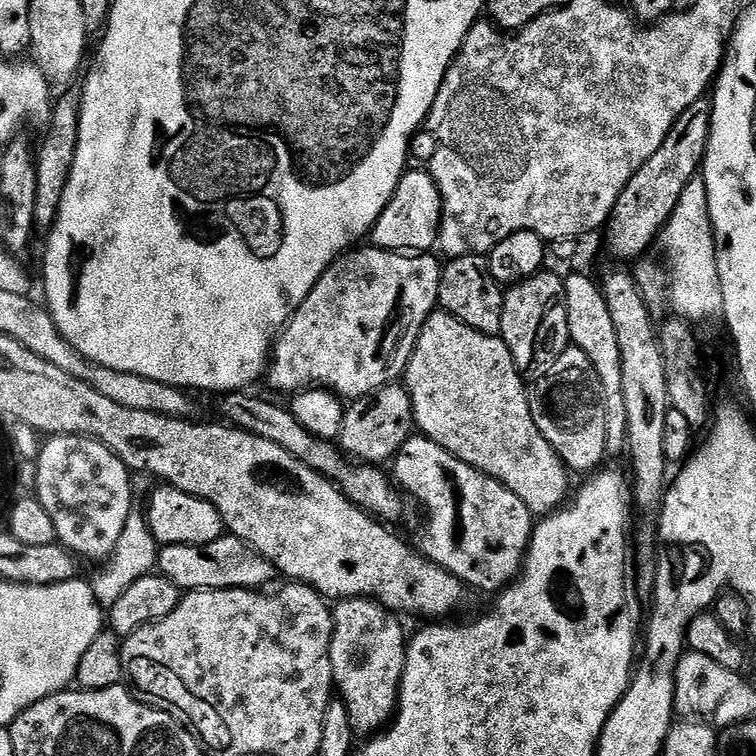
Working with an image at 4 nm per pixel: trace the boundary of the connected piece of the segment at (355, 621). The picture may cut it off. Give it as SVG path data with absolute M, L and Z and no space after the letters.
M355 596L353 600L342 600L335 605L332 613L334 634L330 646L332 679L339 699L343 700L346 710L350 710L350 726L360 738L368 738L381 731L396 714L396 704L400 700L400 678L406 662L406 635L400 625L401 617L367 596Z

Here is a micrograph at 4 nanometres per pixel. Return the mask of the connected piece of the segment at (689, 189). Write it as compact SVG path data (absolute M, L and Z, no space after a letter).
M702 174L687 184L660 235L667 244L664 256L670 269L669 305L679 319L706 322L723 315L721 279L718 278L716 236L709 214L709 194Z

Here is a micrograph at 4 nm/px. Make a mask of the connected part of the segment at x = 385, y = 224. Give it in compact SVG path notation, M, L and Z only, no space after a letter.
M426 170L420 172L405 171L404 177L398 182L386 210L372 227L370 240L383 252L401 254L428 254L437 247L440 239L440 215L444 203L440 197L434 178Z

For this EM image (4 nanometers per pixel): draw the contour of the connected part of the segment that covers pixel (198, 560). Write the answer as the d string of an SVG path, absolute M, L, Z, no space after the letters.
M225 534L209 544L166 544L158 552L162 575L185 593L222 590L223 588L263 589L274 577L272 561L251 548L244 540Z

